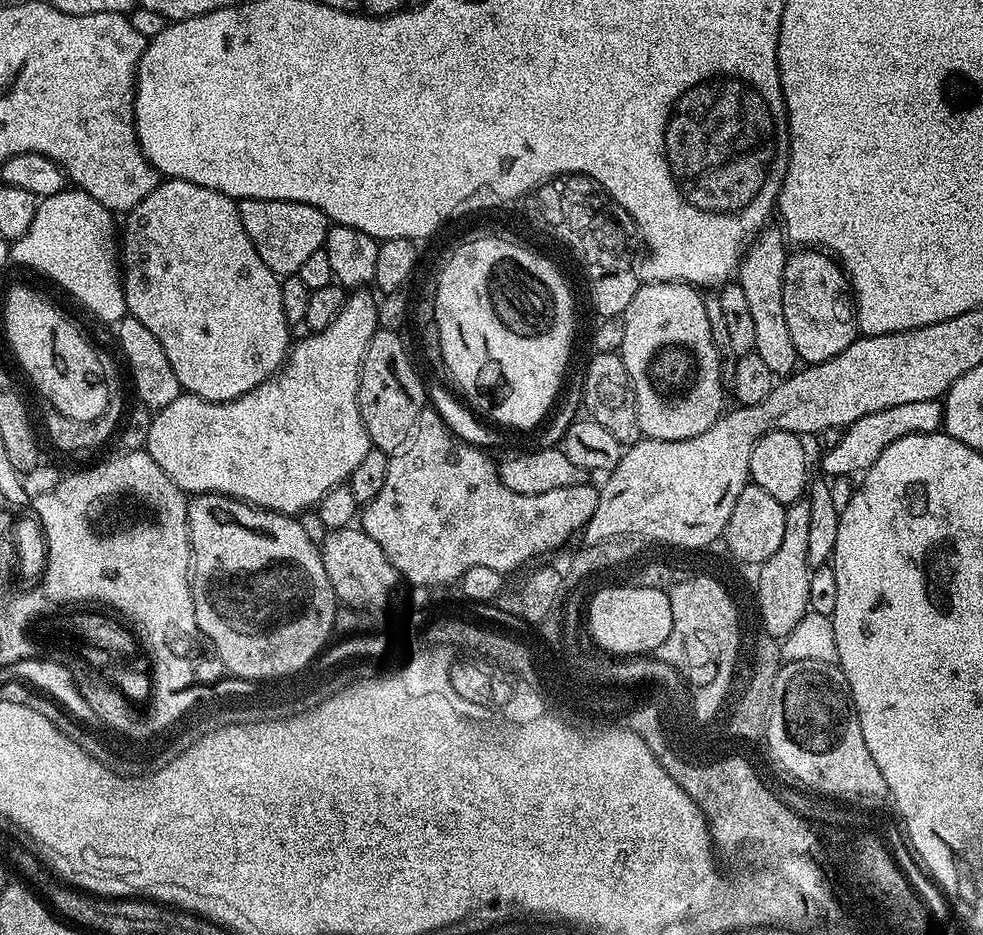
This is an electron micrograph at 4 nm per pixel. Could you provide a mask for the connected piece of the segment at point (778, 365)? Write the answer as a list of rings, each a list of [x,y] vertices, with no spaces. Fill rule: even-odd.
[[[765,227],[744,253],[738,269],[738,282],[746,293],[746,303],[750,305],[750,314],[754,317],[754,351],[766,366],[770,366],[773,377],[783,378],[792,375],[798,368],[798,357],[794,342],[790,338],[790,329],[786,326],[786,314],[782,314],[782,282],[788,265],[789,253],[786,249],[786,237],[779,227]]]

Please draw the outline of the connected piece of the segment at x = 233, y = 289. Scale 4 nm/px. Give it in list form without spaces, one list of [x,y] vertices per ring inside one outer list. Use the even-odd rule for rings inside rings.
[[[165,179],[157,184],[154,191],[146,194],[138,206],[123,217],[122,224],[122,277],[124,282],[125,300],[128,307],[127,315],[138,318],[158,342],[162,342],[162,350],[166,350],[166,358],[170,358],[170,366],[174,366],[174,374],[178,374],[178,382],[185,393],[201,396],[204,400],[233,400],[266,382],[269,376],[275,376],[284,361],[288,359],[290,325],[282,310],[281,277],[274,275],[270,266],[258,258],[258,250],[254,250],[254,242],[246,234],[242,226],[242,218],[237,201],[233,197],[222,194],[218,190],[210,190],[206,186],[198,186],[185,180]]]

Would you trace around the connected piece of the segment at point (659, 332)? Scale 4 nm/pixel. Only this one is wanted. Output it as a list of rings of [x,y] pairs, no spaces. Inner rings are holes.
[[[651,282],[641,283],[640,289],[630,298],[630,306],[622,313],[624,322],[624,333],[622,334],[622,346],[618,350],[622,362],[626,366],[626,374],[632,383],[634,390],[634,402],[638,410],[638,426],[641,433],[650,440],[681,440],[682,438],[694,438],[694,434],[702,434],[714,426],[714,422],[721,416],[724,404],[724,388],[720,385],[722,381],[722,359],[720,352],[716,349],[716,336],[712,333],[712,320],[708,317],[708,308],[704,300],[699,296],[697,289],[691,284],[679,282]]]

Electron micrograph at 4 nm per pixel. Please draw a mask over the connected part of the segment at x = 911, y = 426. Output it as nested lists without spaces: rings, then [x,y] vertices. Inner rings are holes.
[[[940,400],[926,402],[905,402],[902,406],[890,406],[886,410],[878,410],[874,414],[866,414],[866,418],[858,418],[858,422],[844,429],[838,446],[827,449],[820,460],[820,468],[825,477],[836,476],[859,477],[874,466],[874,462],[894,442],[907,436],[930,434],[941,431],[944,422],[944,406]]]

